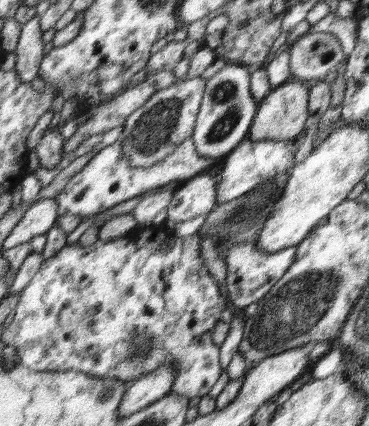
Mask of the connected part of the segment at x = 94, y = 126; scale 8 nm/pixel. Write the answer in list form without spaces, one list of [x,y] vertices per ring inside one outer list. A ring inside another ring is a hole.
[[[146,80],[141,85],[124,91],[115,99],[110,100],[104,106],[101,106],[95,115],[88,118],[87,123],[78,126],[75,134],[68,138],[63,145],[62,152],[71,154],[84,140],[90,136],[101,134],[102,132],[111,130],[116,126],[123,125],[126,118],[143,106],[148,98],[155,94],[156,84],[154,80]]]

